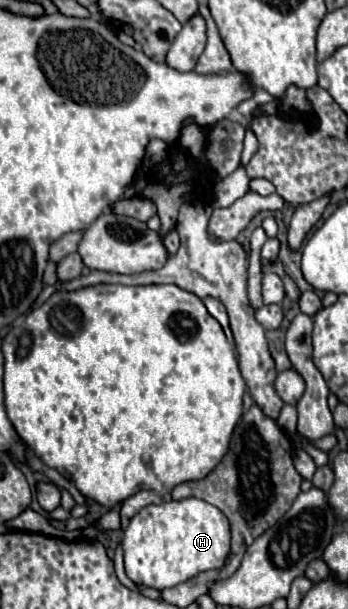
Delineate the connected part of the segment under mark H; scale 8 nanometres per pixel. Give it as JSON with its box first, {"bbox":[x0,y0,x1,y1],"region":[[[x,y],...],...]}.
{"bbox":[123,498,229,590],"region":[[[183,498],[141,508],[123,532],[125,574],[155,590],[173,588],[201,572],[223,568],[229,556],[229,520],[213,504],[199,498]]]}

